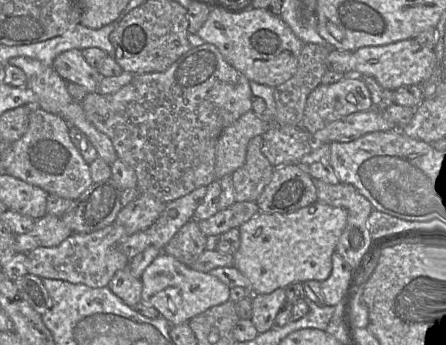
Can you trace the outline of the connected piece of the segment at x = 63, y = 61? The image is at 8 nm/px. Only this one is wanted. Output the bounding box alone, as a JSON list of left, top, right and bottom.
[52,49,102,93]

